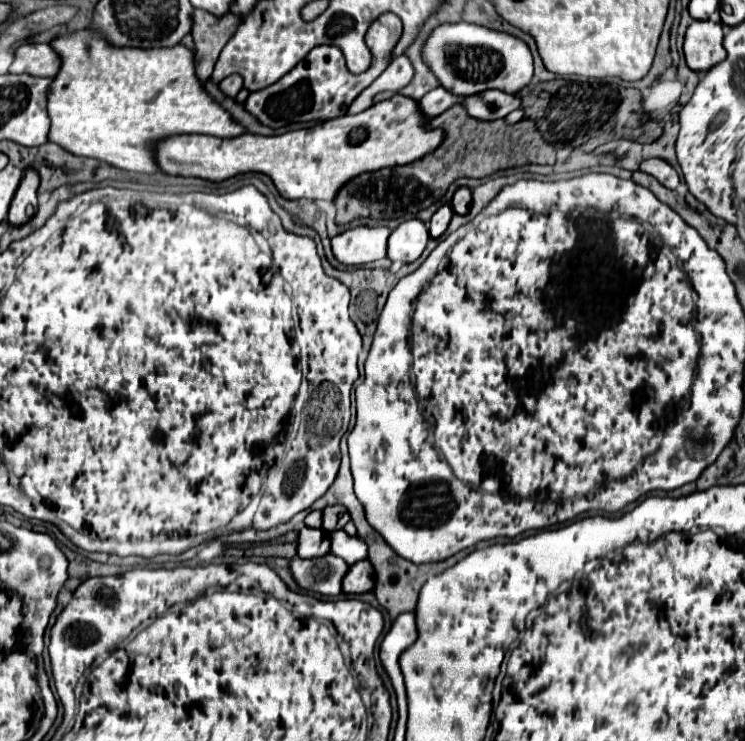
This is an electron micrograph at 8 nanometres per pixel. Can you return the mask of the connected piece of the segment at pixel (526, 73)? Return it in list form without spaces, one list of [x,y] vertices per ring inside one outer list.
[[[465,21],[441,25],[431,33],[423,49],[423,57],[431,71],[437,75],[441,85],[455,95],[475,95],[485,89],[517,93],[527,87],[533,77],[533,57],[527,43],[505,31],[495,31]]]

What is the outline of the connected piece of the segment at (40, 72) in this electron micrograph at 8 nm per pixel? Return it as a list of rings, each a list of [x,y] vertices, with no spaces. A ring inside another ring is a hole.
[[[25,43],[17,49],[11,73],[27,73],[37,77],[55,77],[61,69],[61,59],[47,43]]]

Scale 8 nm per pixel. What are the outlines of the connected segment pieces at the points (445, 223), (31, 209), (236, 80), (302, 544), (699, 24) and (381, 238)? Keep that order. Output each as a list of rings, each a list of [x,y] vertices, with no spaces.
[[[443,205],[443,207],[439,207],[437,213],[431,217],[431,227],[429,227],[431,237],[441,237],[441,235],[447,231],[447,227],[449,227],[451,217],[453,217],[453,209],[451,209],[451,205]]]
[[[27,169],[21,179],[21,185],[11,201],[11,209],[9,209],[9,223],[11,225],[23,225],[35,215],[37,187],[39,187],[39,173],[35,169]]]
[[[231,75],[231,77],[225,79],[225,83],[219,83],[219,87],[221,87],[229,97],[235,97],[235,95],[241,91],[241,87],[243,87],[243,79],[241,79],[239,75]]]
[[[303,527],[299,531],[299,547],[297,547],[299,557],[303,559],[313,559],[313,557],[323,557],[329,553],[329,537],[323,529],[311,529]]]
[[[693,21],[685,33],[685,59],[695,71],[707,71],[725,59],[723,25],[719,21]]]
[[[369,225],[347,229],[331,239],[333,255],[343,265],[351,267],[361,267],[365,263],[383,259],[387,255],[389,233],[391,233],[389,227],[369,227]]]

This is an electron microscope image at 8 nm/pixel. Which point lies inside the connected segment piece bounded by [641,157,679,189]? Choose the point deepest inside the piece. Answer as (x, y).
(658, 168)

